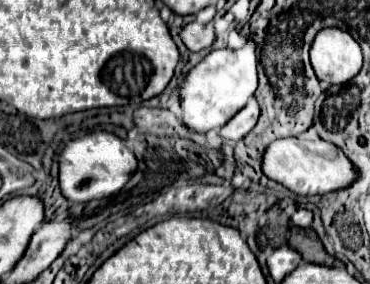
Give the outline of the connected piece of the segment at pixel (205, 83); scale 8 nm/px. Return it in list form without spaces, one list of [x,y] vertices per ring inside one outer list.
[[[247,41],[241,49],[219,49],[211,51],[199,65],[195,65],[181,89],[179,89],[179,105],[181,105],[181,123],[193,133],[207,133],[211,129],[223,127],[235,113],[239,113],[249,97],[253,97],[257,89],[257,55],[253,41]]]

